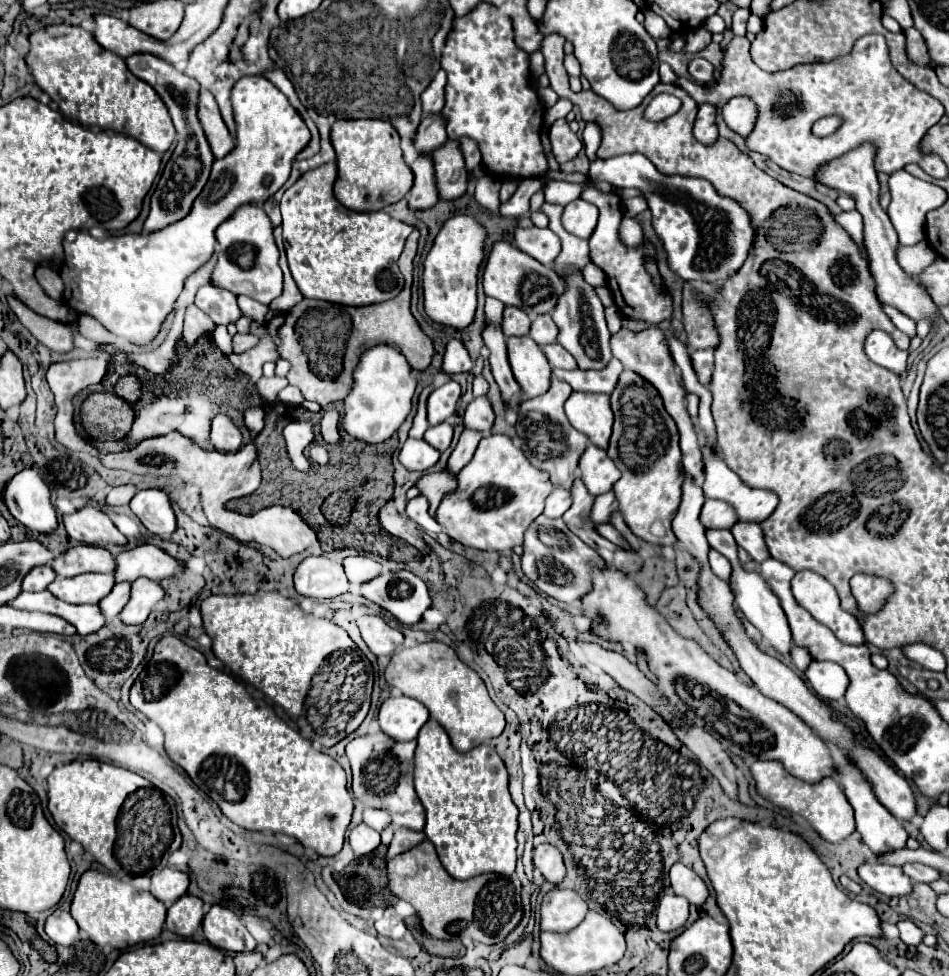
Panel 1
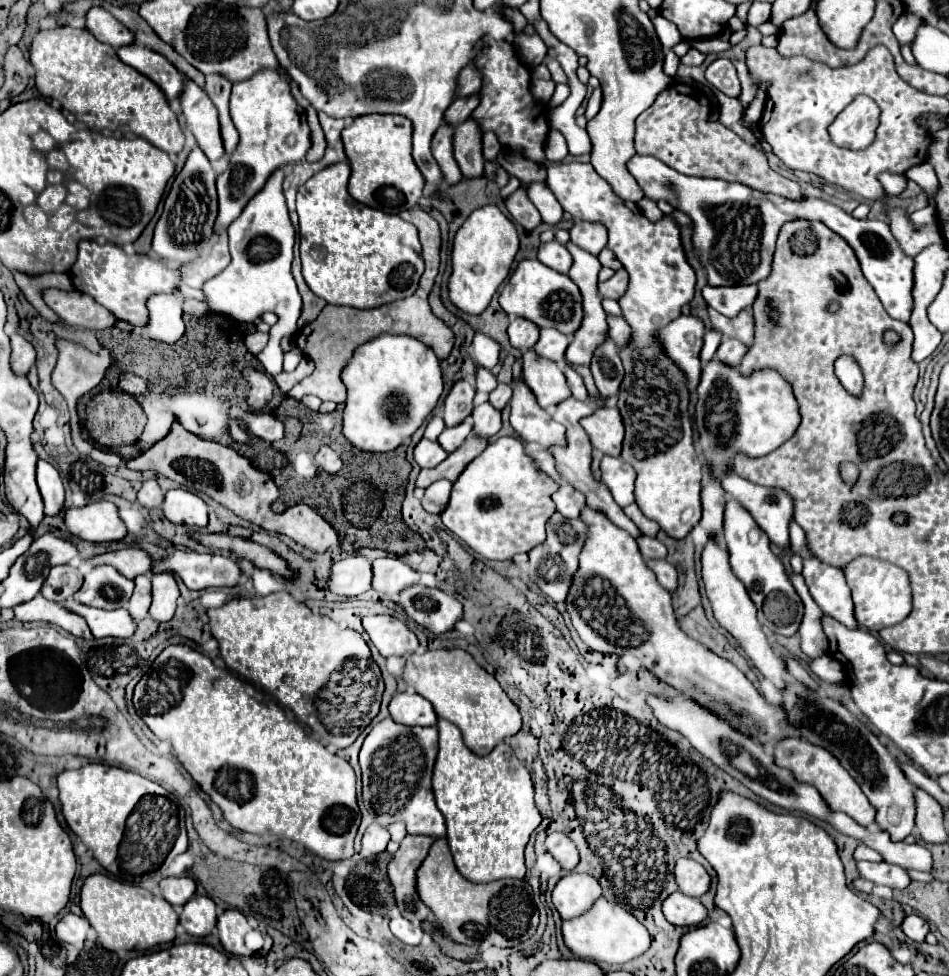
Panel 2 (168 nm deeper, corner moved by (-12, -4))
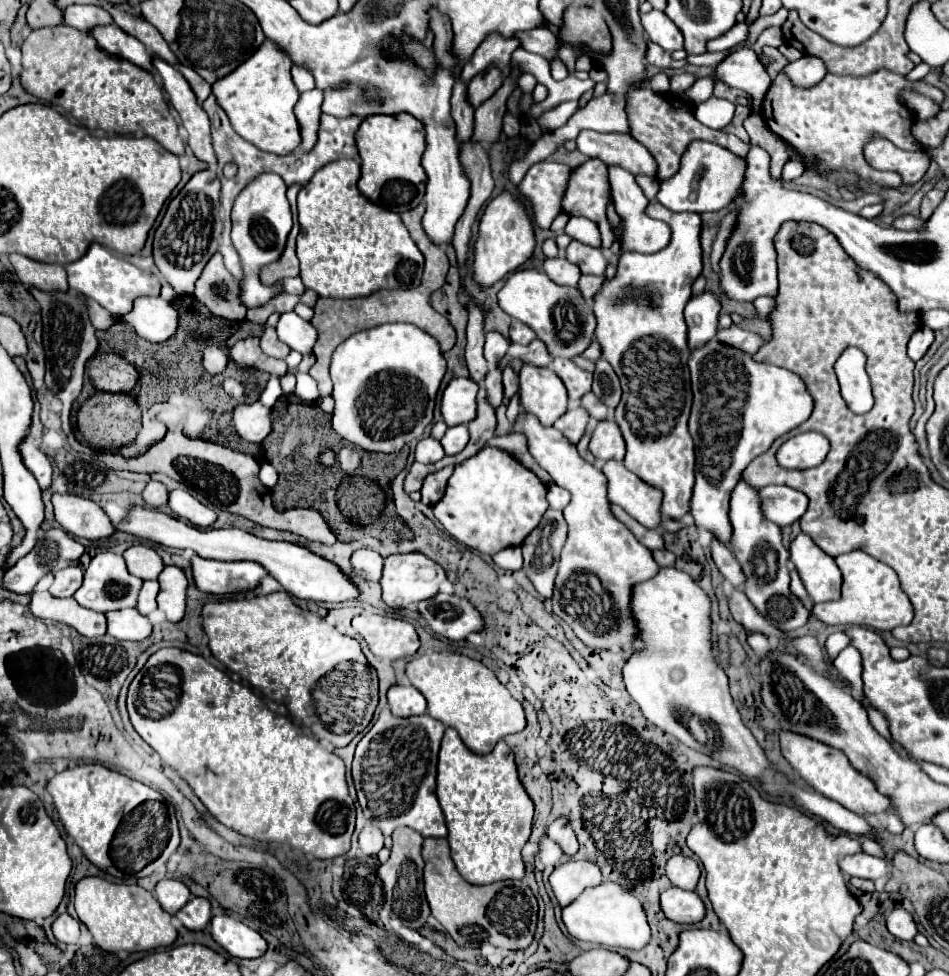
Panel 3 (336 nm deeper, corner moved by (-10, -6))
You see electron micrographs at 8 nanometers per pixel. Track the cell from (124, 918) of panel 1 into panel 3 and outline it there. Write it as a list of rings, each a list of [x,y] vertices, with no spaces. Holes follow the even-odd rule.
[[[83,878],[75,886],[75,910],[79,920],[89,928],[95,944],[105,952],[145,952],[161,946],[171,946],[177,930],[171,924],[171,914],[163,912],[151,892],[137,884],[115,884],[105,878]]]

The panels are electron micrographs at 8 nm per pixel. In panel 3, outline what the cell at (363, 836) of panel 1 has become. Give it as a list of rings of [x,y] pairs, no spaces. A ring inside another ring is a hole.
[[[365,826],[359,834],[359,848],[367,856],[375,856],[383,848],[383,834],[375,826]]]

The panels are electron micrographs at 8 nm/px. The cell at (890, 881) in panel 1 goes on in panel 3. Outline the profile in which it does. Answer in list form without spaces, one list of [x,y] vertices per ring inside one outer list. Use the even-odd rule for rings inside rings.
[[[865,852],[855,854],[855,856],[845,856],[839,862],[841,870],[849,876],[857,876],[857,878],[867,878],[867,880],[879,880],[885,878],[889,874],[889,868],[885,864],[885,860],[881,858],[873,858]]]

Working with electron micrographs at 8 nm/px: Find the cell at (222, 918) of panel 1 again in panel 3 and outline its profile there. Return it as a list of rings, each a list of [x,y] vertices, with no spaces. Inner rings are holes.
[[[227,914],[211,918],[211,936],[235,958],[259,958],[267,952],[267,942],[259,932]]]

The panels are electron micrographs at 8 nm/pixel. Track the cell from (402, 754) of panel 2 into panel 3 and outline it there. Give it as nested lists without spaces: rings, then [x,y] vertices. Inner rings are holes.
[[[389,708],[379,714],[373,728],[361,738],[353,760],[353,782],[365,818],[369,818],[385,836],[395,828],[407,826],[423,838],[445,838],[445,818],[435,796],[437,754],[445,726],[423,714],[395,718]]]

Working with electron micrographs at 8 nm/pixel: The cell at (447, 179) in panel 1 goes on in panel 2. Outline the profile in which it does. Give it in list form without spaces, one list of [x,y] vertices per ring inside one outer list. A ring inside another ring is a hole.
[[[467,118],[455,128],[455,160],[461,166],[465,178],[477,178],[483,174],[483,134],[473,118]]]

